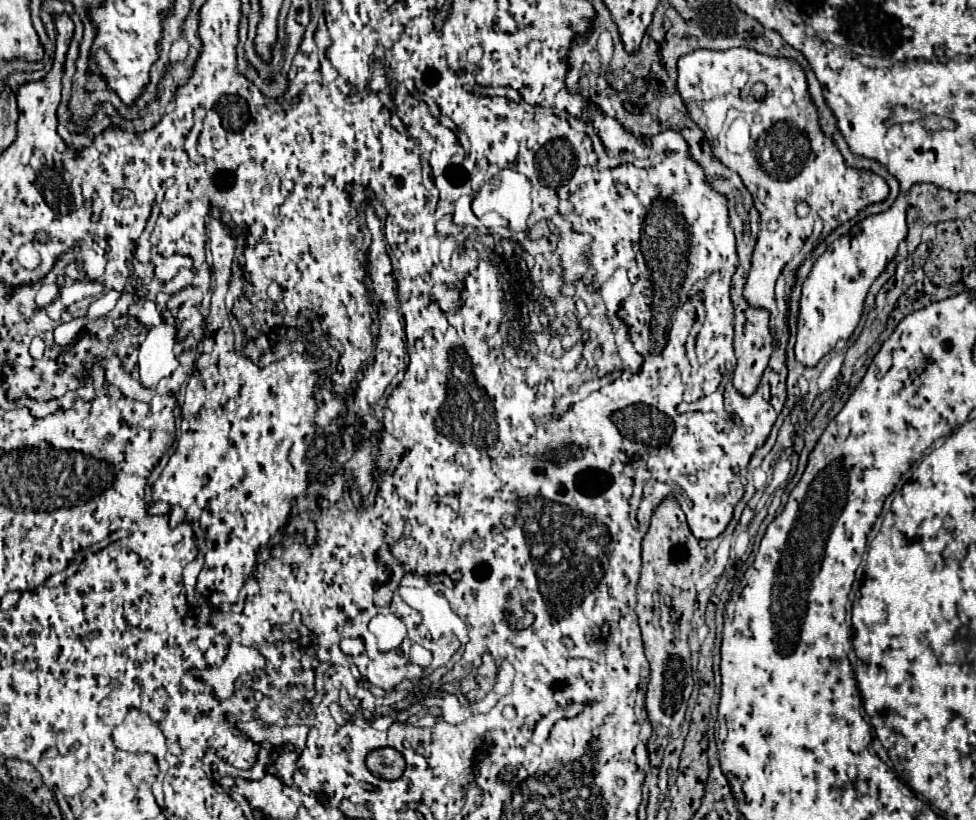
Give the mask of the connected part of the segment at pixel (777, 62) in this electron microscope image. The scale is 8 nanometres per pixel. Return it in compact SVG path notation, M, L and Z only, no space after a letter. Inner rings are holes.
M743 46L729 50L695 50L679 58L677 86L685 104L689 106L691 118L703 130L705 116L697 106L699 102L707 102L725 94L733 94L743 100L743 110L731 108L727 112L723 132L717 138L711 136L711 146L713 152L717 152L717 158L731 170L739 172L743 180L751 180L755 160L755 206L761 214L761 230L743 294L751 306L769 310L771 325L777 312L777 278L781 276L785 264L803 248L805 240L809 238L817 220L813 212L817 212L819 218L825 222L825 232L829 236L831 230L857 216L859 210L863 210L867 204L883 202L889 194L889 186L881 176L877 176L871 170L861 172L857 168L845 166L839 148L819 126L817 106L813 104L807 90L807 76L801 64L793 58L767 56ZM739 70L747 70L749 74L749 82L743 90L737 90L731 84L733 76ZM755 82L763 82L767 86L767 94L763 100L755 100L749 92ZM735 118L743 118L751 130L751 144L745 154L731 152L727 144L727 132ZM797 202L809 206L809 214L805 218L797 216Z

